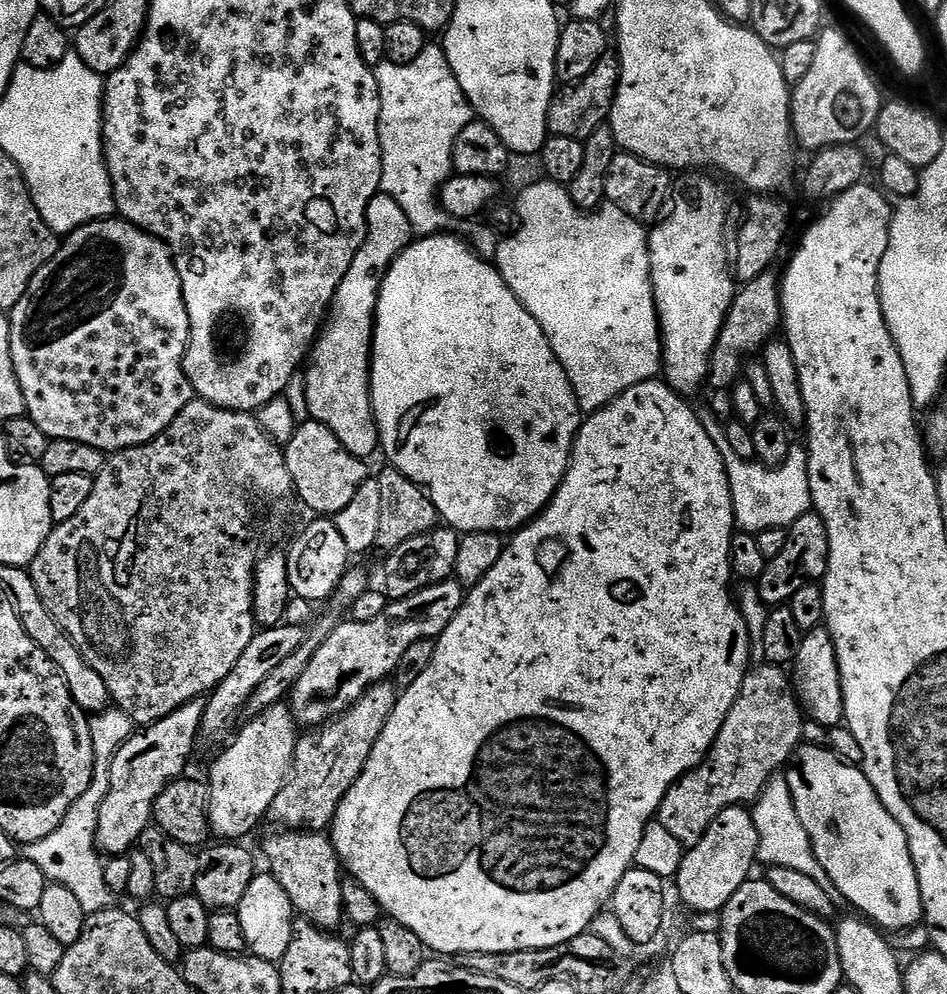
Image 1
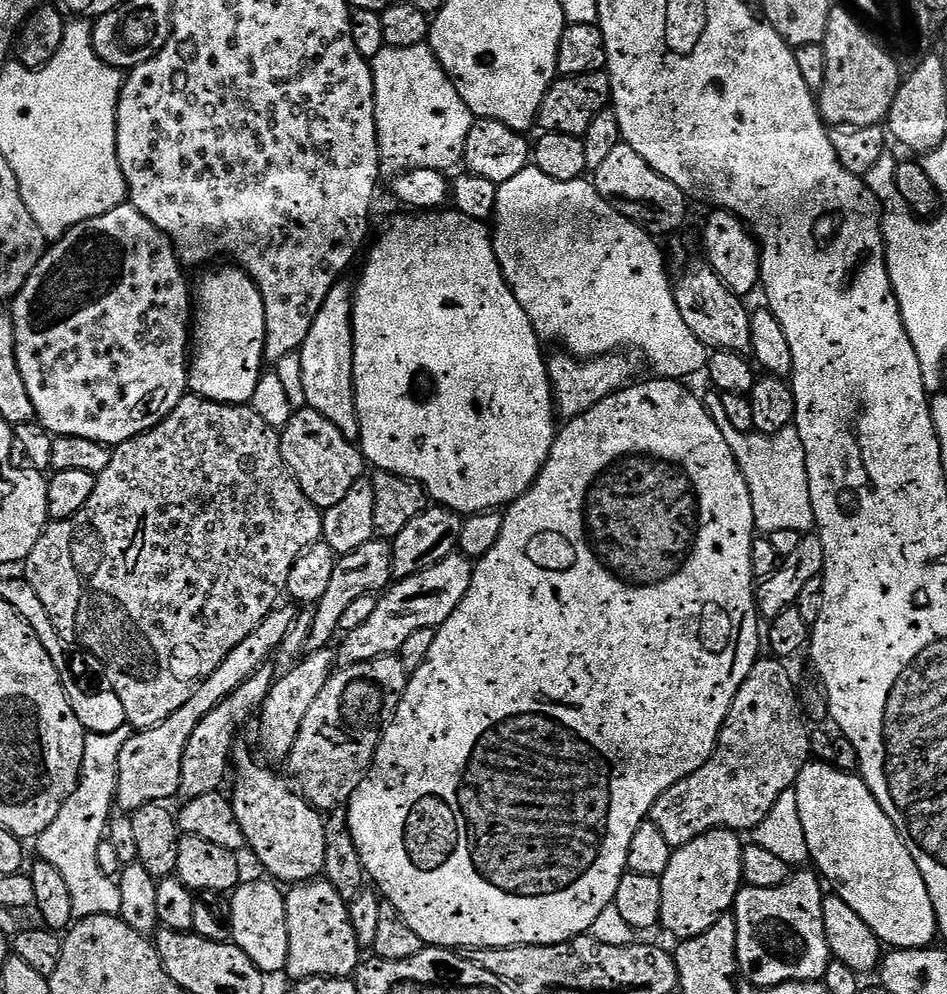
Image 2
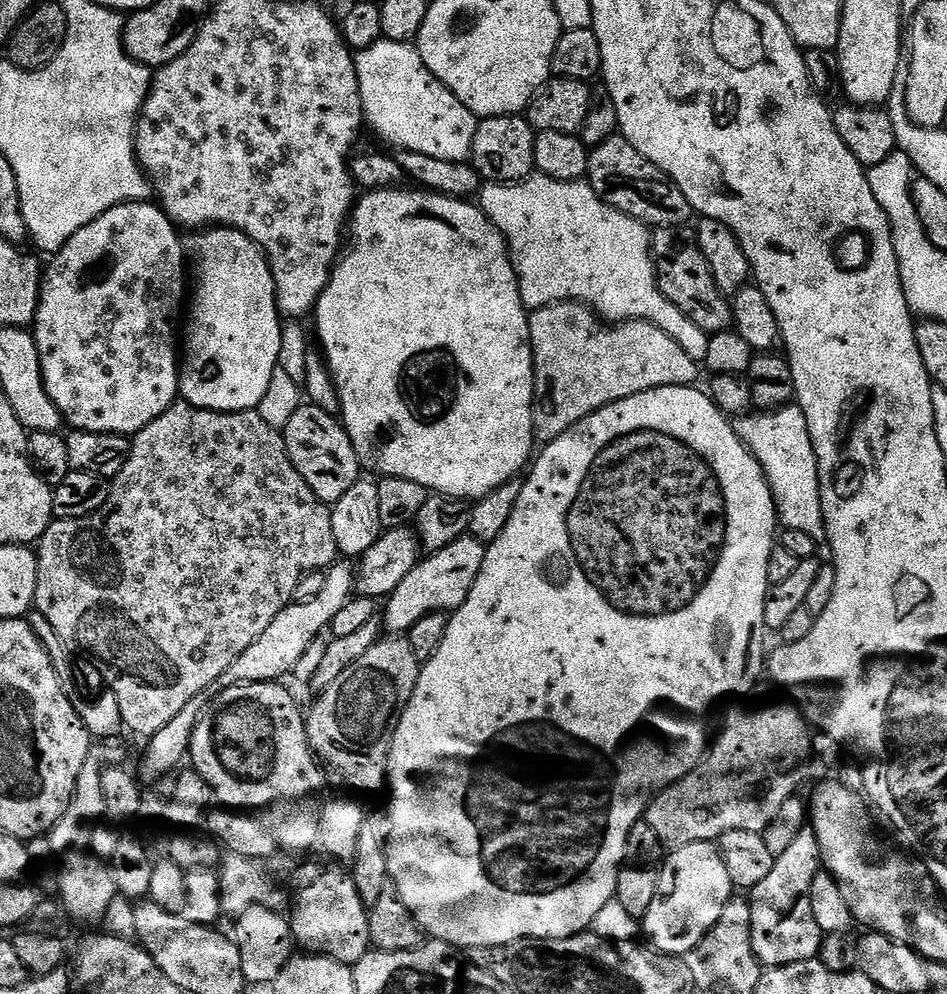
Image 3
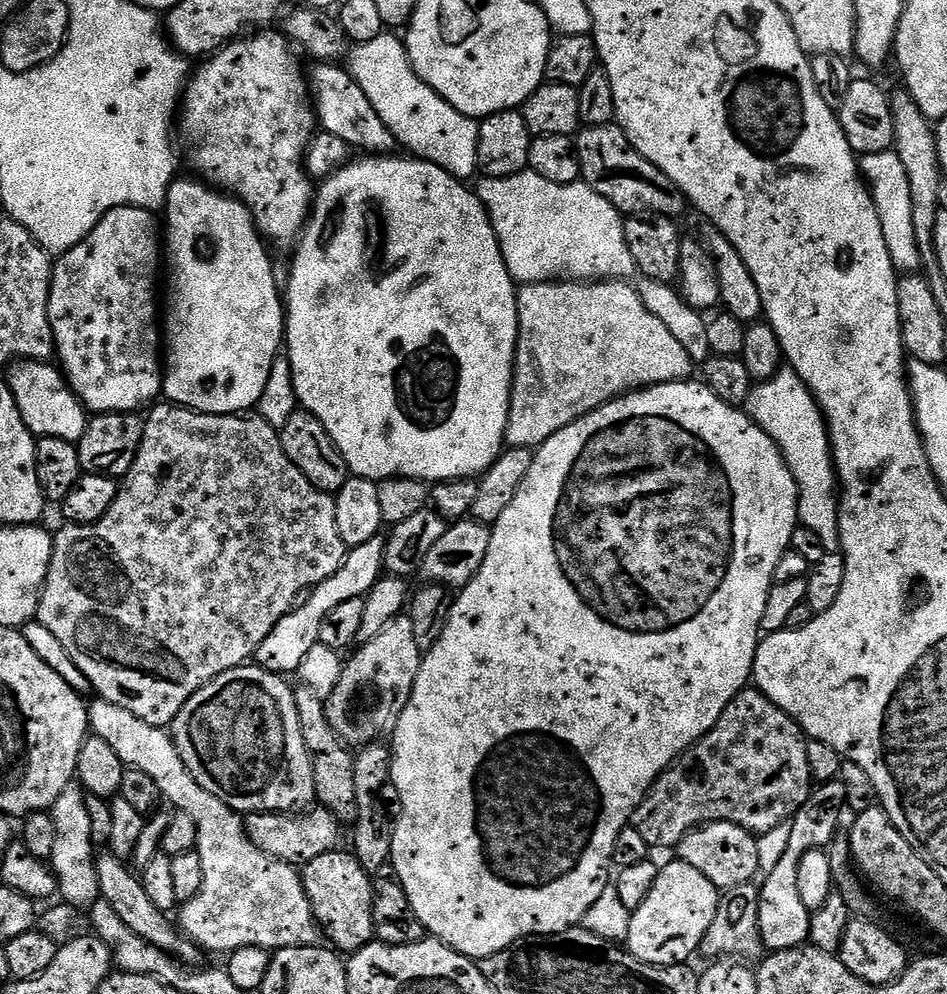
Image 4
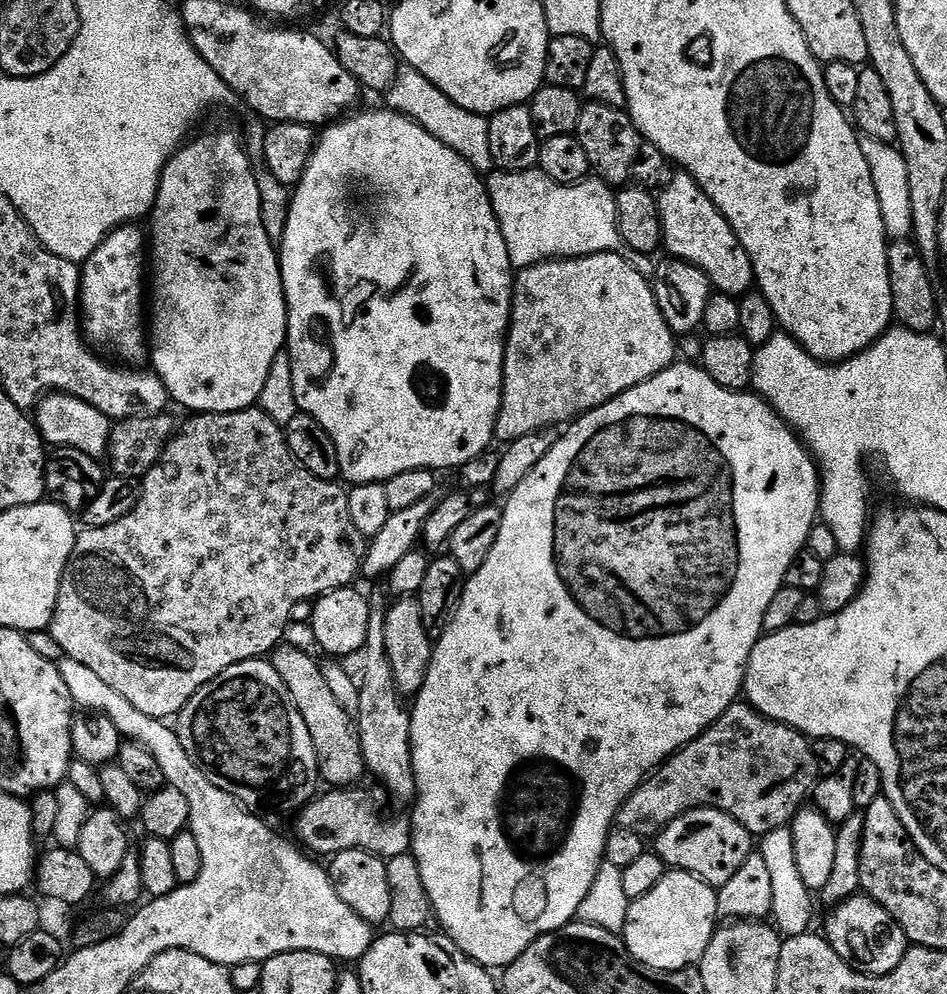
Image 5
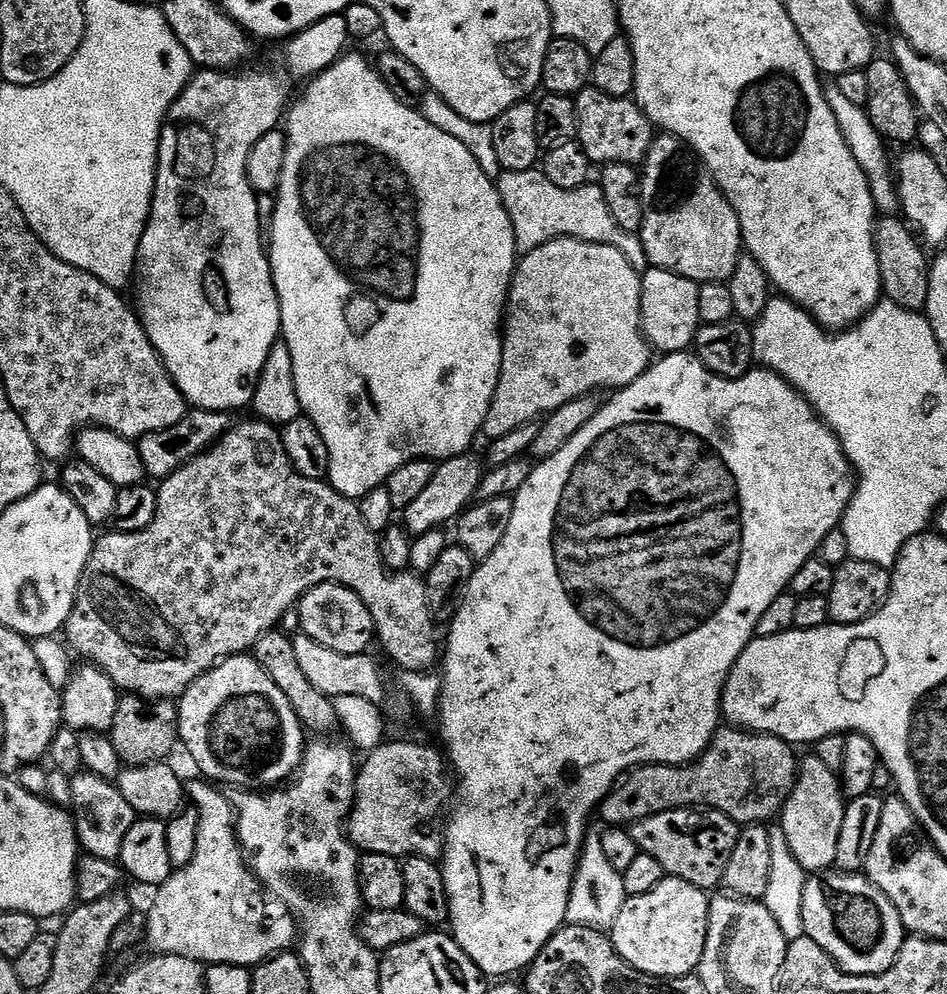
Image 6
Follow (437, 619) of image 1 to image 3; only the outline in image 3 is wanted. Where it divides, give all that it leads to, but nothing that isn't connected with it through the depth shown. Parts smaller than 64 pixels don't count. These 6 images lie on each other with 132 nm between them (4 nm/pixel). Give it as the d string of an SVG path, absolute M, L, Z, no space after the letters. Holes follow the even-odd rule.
M467 535L450 542L450 546L442 546L442 550L425 555L416 563L414 570L410 570L410 574L406 574L406 578L402 578L398 590L394 590L391 596L387 597L385 604L388 605L385 608L383 605L382 608L383 627L392 634L406 634L414 626L414 622L426 618L426 614L455 612L458 606L462 606L462 602L466 602L466 594L470 594L470 586L474 586L474 578L478 578L478 570L482 570L485 547L482 541Z

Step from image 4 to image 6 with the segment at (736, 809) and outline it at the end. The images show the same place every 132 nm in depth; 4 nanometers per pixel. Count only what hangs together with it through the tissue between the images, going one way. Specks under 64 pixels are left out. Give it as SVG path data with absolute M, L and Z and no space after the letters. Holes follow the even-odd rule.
M724 726L713 736L708 749L691 764L641 764L638 768L628 769L624 775L616 779L615 784L604 796L604 801L598 809L598 816L601 816L605 820L603 823L608 826L631 826L642 818L650 818L666 810L695 808L721 812L741 826L772 822L783 812L784 803L790 798L796 785L798 775L796 752L797 749L793 745L787 744L777 736L746 732L743 728L735 726Z

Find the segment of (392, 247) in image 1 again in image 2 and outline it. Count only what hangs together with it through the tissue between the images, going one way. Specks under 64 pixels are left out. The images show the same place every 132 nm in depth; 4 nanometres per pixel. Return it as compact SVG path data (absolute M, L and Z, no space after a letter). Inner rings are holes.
M350 283L335 284L326 294L326 302L322 302L322 310L318 310L318 318L314 318L314 326L310 326L310 334L306 334L306 342L302 342L299 354L302 360L303 393L306 394L307 407L313 408L326 422L334 422L346 439L353 442L360 439L360 423L356 409L356 387L354 386L354 330L352 329L352 301L354 288Z

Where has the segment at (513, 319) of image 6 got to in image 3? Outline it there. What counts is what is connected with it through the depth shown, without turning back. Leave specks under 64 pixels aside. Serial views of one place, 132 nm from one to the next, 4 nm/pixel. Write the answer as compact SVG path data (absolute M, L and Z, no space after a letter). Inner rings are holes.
M562 300L550 306L535 309L528 317L530 346L534 358L536 404L532 407L534 434L541 445L556 440L570 426L582 422L602 406L610 406L622 398L642 394L646 390L678 386L687 388L697 383L701 365L687 352L681 341L675 340L666 330L649 320L625 320L609 326L591 308L574 300Z

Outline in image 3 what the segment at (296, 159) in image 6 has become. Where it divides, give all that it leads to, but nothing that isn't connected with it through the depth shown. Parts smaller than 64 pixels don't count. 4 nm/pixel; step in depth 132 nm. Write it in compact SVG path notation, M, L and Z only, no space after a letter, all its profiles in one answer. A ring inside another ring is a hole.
M416 186L408 187L365 191L355 201L350 217L352 249L349 252L347 249L337 259L326 290L322 290L318 298L314 309L316 336L320 339L319 347L328 363L328 369L332 371L332 381L338 390L339 419L348 431L348 437L361 465L367 471L369 468L372 472L380 472L381 477L410 478L410 482L418 482L432 494L475 502L490 494L490 490L498 490L502 482L517 479L529 467L534 456L532 444L535 445L537 439L534 434L532 407L536 404L536 379L528 325L530 312L524 307L520 297L520 283L516 280L512 257L508 255L508 244L491 218L467 199L444 196L442 193L421 190Z

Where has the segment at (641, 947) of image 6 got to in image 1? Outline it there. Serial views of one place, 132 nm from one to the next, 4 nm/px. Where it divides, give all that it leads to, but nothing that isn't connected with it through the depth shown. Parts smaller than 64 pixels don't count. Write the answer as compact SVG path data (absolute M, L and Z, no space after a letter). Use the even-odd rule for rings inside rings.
M747 807L727 808L710 822L706 834L685 851L682 866L674 877L680 891L679 903L696 912L719 913L734 898L734 894L753 875L752 863L757 863L758 830Z

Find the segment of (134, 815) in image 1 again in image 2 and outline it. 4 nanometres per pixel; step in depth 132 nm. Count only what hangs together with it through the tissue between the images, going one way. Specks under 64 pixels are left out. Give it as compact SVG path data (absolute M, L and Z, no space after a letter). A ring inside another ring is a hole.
M277 607L260 623L258 630L254 630L254 634L238 642L238 646L234 646L234 650L222 658L222 666L218 666L210 678L200 683L186 706L178 706L178 710L174 710L166 722L137 731L126 742L126 746L122 746L122 754L118 754L116 804L123 811L131 814L147 804L171 801L171 796L175 797L179 793L182 753L186 750L186 742L190 742L190 734L194 734L194 726L198 726L198 722L202 722L202 718L206 718L206 714L210 714L218 702L234 694L234 690L238 690L238 686L242 686L242 682L246 682L263 664L269 663L273 659L271 656L275 657L279 653L282 638L286 638L286 630L290 630L298 615L295 607L284 607Z

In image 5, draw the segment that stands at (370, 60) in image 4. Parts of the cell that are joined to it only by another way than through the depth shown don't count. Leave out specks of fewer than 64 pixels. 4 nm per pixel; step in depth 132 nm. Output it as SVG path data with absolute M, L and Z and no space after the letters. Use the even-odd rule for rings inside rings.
M405 67L397 73L396 80L386 93L386 99L388 99L387 107L391 111L402 113L416 124L421 124L430 134L434 134L434 138L446 142L450 150L462 154L462 158L470 162L474 171L481 174L493 171L494 165L490 158L489 117L479 116L470 110L462 110L462 106L446 98L446 94L442 94L442 90L438 90L438 86L430 82L430 78L410 67Z

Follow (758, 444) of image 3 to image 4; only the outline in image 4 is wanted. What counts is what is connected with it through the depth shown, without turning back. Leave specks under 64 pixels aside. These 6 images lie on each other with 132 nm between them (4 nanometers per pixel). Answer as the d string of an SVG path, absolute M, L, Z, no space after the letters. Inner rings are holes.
M784 366L777 376L761 380L753 387L746 411L759 428L770 434L798 482L800 524L814 530L828 552L841 551L838 477L836 461L832 457L832 437L828 435L824 412L812 397L812 391L796 372Z

